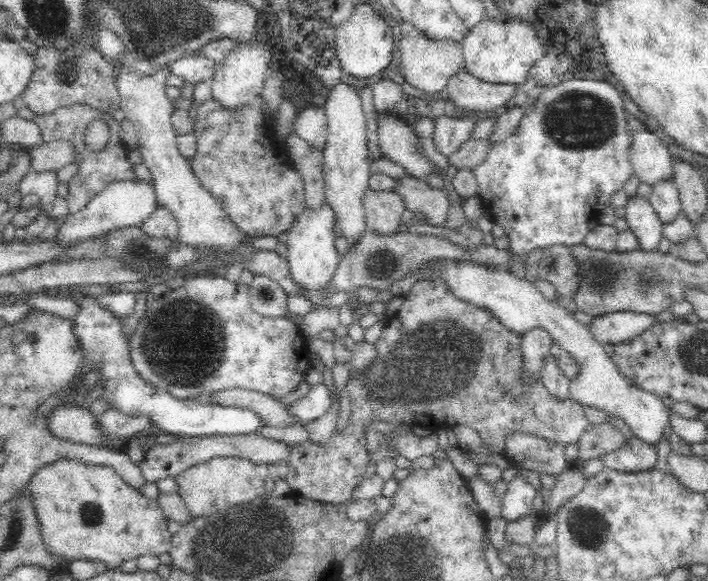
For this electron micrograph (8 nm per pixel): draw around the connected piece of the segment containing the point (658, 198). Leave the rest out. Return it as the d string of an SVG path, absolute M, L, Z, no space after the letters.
M673 180L653 186L648 199L664 224L670 224L681 213L679 190Z

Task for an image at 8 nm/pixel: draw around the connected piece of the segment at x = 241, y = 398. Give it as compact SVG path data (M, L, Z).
M241 388L223 390L213 395L212 402L218 403L220 406L249 410L265 426L274 426L276 428L306 426L306 423L302 423L302 420L292 413L288 405L278 401L273 396L253 390Z

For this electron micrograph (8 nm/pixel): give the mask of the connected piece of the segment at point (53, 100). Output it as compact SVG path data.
M37 48L33 56L34 70L22 101L35 115L50 114L56 109L72 105L88 105L111 114L119 107L119 93L113 82L112 67L100 57L96 49L68 49L63 53L50 48Z

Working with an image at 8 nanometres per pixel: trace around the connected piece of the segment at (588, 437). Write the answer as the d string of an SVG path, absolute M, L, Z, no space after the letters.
M602 422L596 426L591 425L589 430L580 438L580 459L586 462L594 458L602 458L606 454L620 450L627 444L622 432L613 425Z

